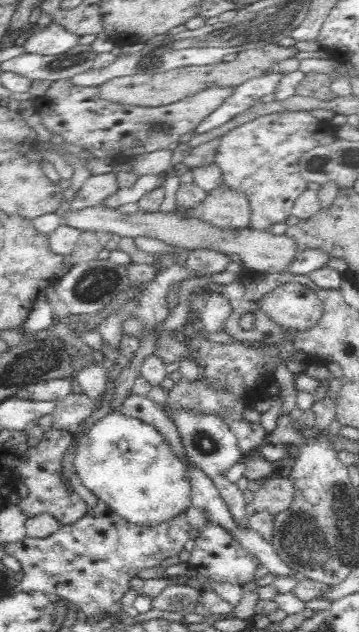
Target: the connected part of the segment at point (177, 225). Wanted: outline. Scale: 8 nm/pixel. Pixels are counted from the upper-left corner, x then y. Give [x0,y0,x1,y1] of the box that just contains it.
[62,203,300,274]

